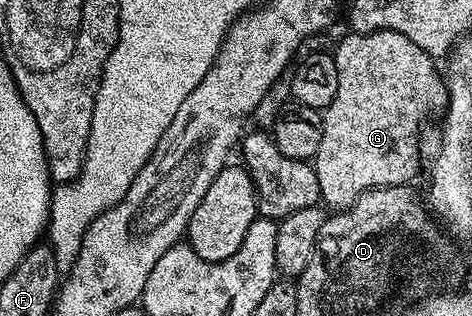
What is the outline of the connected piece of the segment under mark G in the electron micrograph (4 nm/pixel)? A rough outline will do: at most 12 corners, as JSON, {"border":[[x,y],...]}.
{"border":[[377,28],[333,49],[321,203],[409,185],[445,105],[435,57]]}

